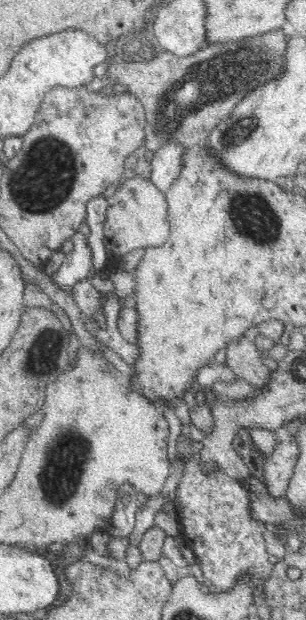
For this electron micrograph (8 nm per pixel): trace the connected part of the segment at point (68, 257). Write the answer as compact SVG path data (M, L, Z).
M77 233L73 236L72 242L73 250L65 255L63 264L59 266L59 270L51 278L59 288L73 286L91 272L92 252L89 246L91 239L85 239L85 235Z

